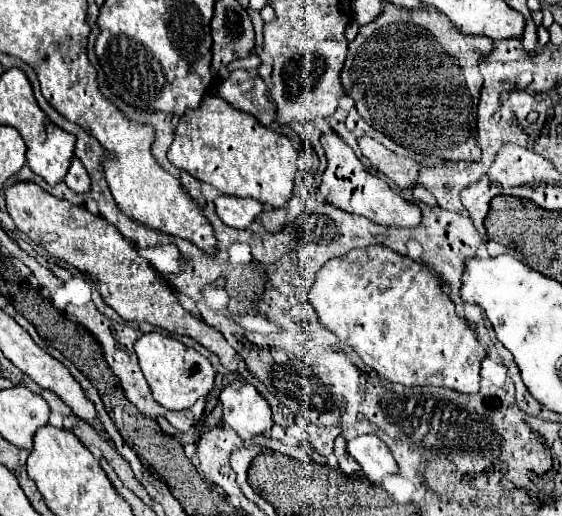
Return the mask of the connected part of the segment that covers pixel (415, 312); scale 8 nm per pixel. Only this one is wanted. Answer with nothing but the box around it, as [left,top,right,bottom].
[310,246,486,394]

